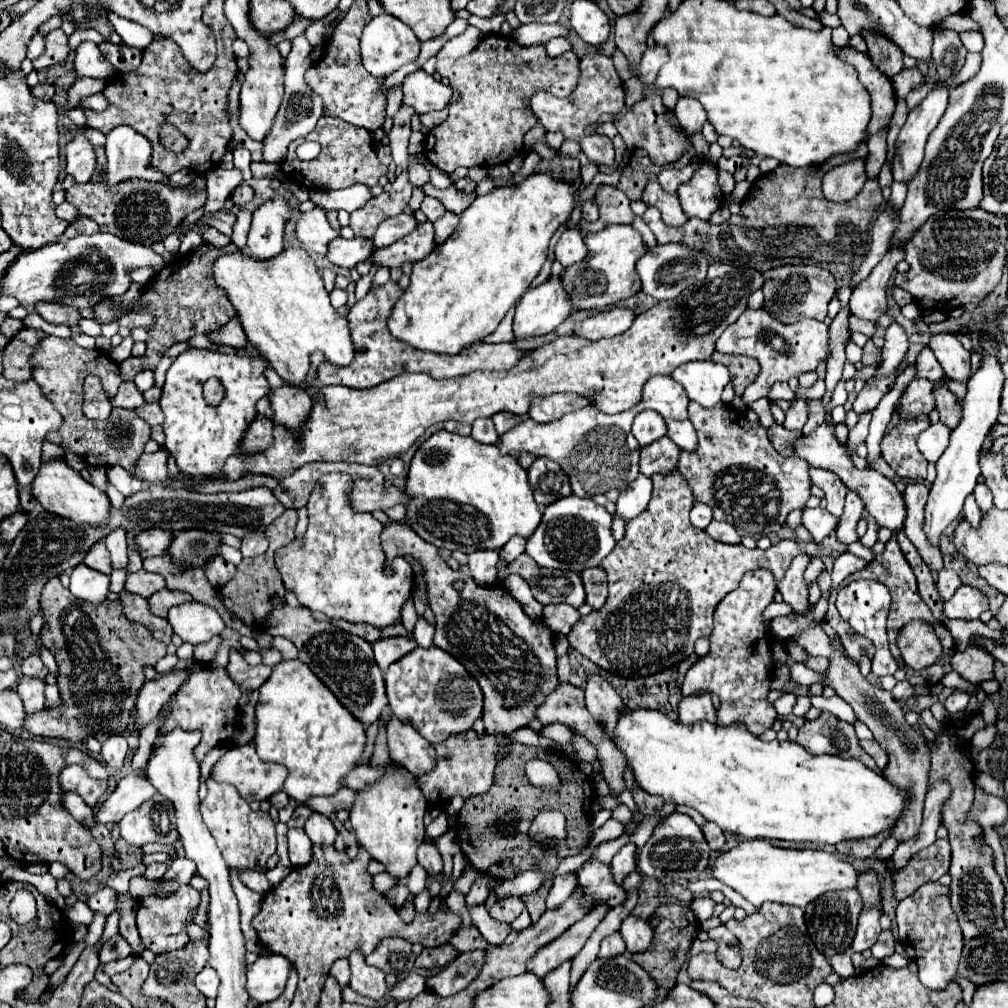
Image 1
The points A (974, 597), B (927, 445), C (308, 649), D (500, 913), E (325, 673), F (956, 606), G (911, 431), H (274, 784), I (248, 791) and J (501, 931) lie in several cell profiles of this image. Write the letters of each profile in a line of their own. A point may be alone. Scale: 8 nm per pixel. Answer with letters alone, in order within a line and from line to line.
A F
B
C E
D
G
H I
J

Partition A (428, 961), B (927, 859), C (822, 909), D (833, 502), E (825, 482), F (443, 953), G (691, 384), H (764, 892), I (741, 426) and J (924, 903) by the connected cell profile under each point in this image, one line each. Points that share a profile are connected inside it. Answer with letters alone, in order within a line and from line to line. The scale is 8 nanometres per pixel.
A F
B
C
D E
G
H
I
J

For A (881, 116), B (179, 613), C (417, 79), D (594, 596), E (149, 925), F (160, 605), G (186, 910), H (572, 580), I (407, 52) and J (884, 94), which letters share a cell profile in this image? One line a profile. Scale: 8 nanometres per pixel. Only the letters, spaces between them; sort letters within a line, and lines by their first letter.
A J
B
C
D
E G
F
H
I

